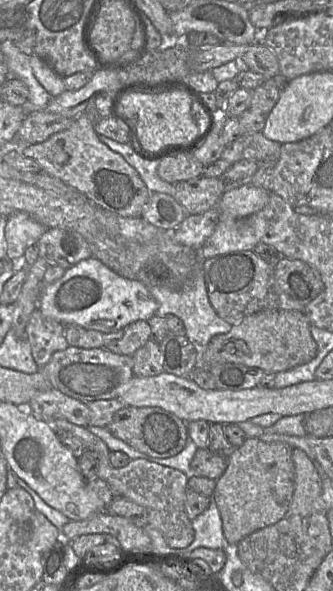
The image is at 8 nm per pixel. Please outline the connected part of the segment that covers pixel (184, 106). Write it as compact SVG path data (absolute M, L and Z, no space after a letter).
M181 90L161 94L128 93L122 97L119 109L135 127L138 140L149 152L157 152L168 145L192 143L199 133L191 114L191 98Z

